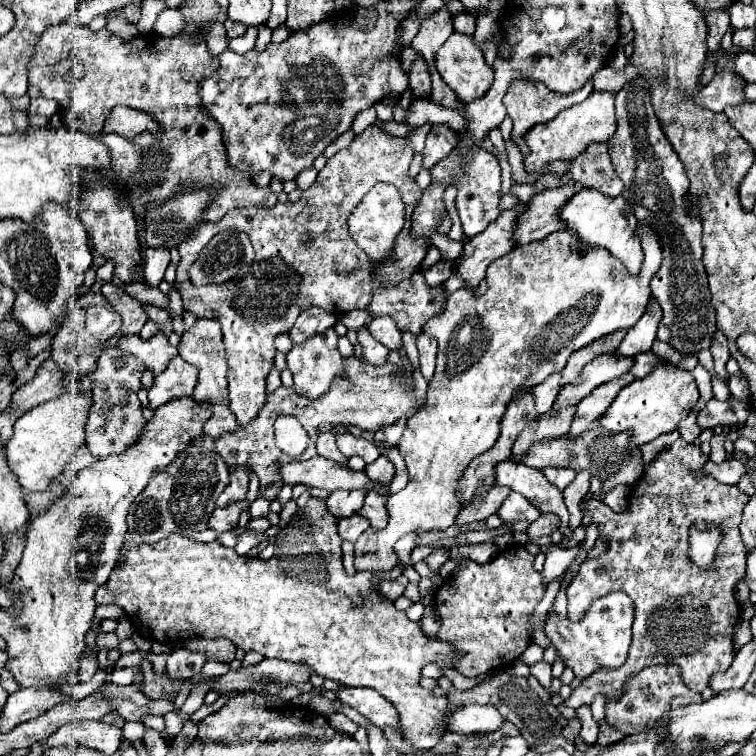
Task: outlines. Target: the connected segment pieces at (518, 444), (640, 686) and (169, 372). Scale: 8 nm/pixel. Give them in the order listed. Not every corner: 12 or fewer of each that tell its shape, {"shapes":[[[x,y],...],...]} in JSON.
{"shapes":[[[549,410],[517,436],[513,456],[525,454],[543,438],[565,436],[571,410]],[[679,666],[635,674],[605,718],[623,734],[663,726],[669,710],[701,700]],[[175,356],[149,388],[149,408],[193,394],[197,368]]]}

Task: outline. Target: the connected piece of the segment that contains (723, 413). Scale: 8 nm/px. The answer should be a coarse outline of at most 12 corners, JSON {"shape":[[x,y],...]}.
{"shape":[[715,398],[699,412],[703,428],[731,426],[737,416]]}

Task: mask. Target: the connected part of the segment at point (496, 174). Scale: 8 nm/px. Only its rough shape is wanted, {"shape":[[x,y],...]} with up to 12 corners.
{"shape":[[471,146],[431,168],[434,182],[457,186],[464,234],[483,232],[499,216],[501,168]]}

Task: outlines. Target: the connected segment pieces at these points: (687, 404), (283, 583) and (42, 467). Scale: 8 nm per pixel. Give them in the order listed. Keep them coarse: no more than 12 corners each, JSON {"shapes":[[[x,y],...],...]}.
{"shapes":[[[657,366],[621,390],[599,426],[635,446],[695,408],[691,372]],[[309,498],[269,560],[171,534],[95,592],[155,642],[229,638],[399,712],[415,751],[455,710],[455,650],[341,564]],[[83,392],[15,422],[7,464],[43,492],[85,444]]]}

